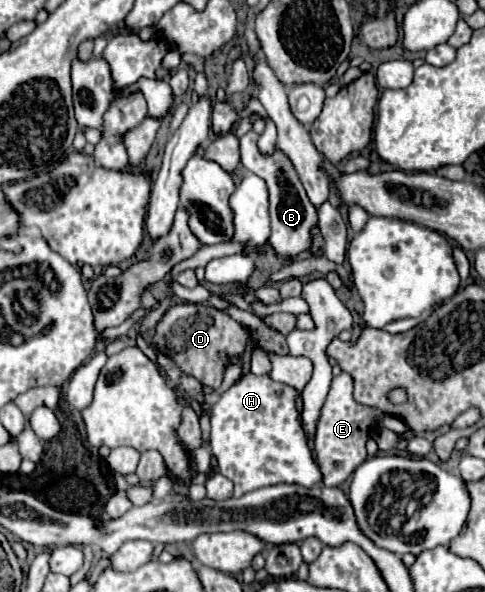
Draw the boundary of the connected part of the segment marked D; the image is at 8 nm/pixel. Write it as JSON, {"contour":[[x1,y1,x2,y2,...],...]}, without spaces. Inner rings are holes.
{"contour":[[179,304,167,310,167,314,157,324,153,338,163,354,171,354,171,358,179,362,183,372,195,376,205,386,219,388,223,382,225,356,243,354,249,332,247,328,241,328,239,322,207,304]]}

